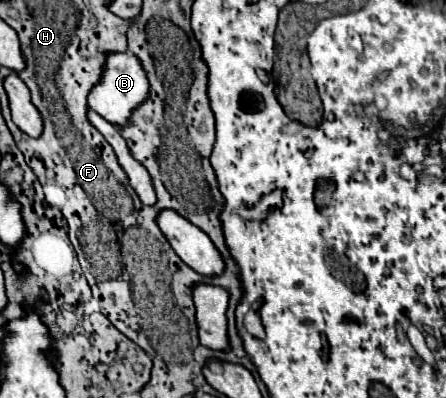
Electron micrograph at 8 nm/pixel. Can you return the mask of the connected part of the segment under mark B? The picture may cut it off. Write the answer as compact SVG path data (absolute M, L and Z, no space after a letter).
M117 52L117 54L107 54L103 78L91 90L89 106L107 122L125 128L127 124L131 124L131 112L135 112L135 108L139 108L139 104L143 104L149 94L151 94L151 84L147 80L147 74L143 72L143 64L139 64L139 58Z

